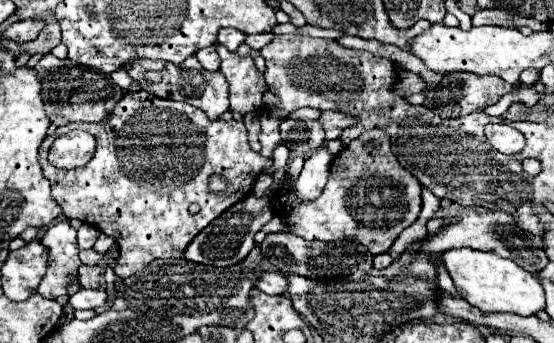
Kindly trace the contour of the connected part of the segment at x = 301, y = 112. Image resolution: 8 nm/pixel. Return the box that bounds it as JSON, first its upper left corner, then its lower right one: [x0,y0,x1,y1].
[287,108,321,120]

